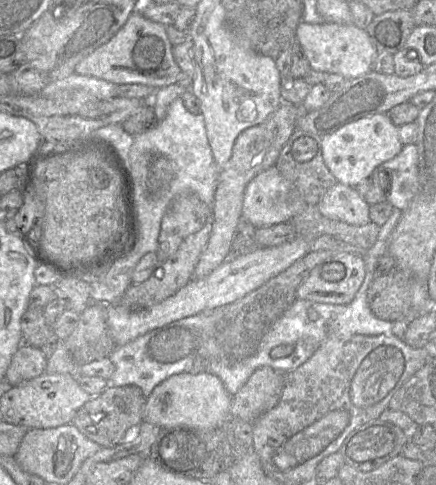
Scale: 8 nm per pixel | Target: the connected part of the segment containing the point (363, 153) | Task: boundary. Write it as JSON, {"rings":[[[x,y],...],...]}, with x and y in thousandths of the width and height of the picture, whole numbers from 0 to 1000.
{"rings":[[[865,233],[798,254],[764,274],[739,280],[739,324],[745,340],[784,379],[814,388],[849,365],[881,334],[904,326],[927,301],[908,260],[888,233]]]}

